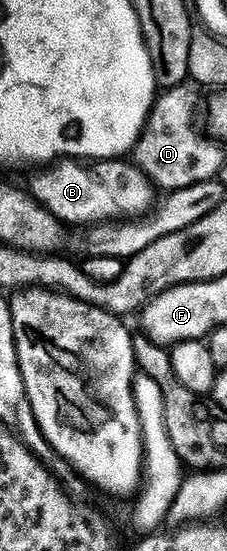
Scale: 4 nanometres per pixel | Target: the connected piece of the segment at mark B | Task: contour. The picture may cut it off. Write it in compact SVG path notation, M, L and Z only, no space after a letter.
M62 160L49 168L43 169L30 182L29 193L43 208L50 210L64 224L85 227L87 224L112 222L127 216L142 216L155 205L155 187L149 178L133 164L122 160L98 160L93 164L83 164L78 160Z

